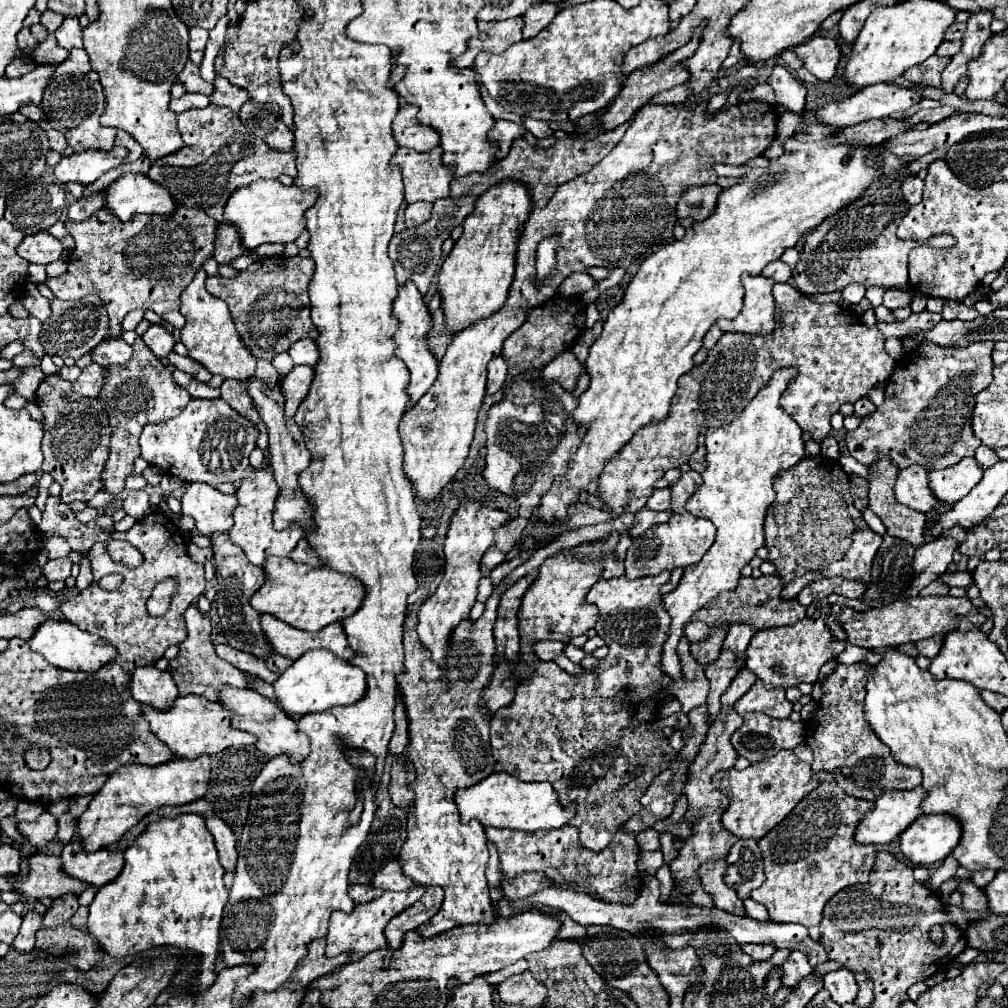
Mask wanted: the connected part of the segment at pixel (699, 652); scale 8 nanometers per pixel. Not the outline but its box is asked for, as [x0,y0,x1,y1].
[690,625,728,665]

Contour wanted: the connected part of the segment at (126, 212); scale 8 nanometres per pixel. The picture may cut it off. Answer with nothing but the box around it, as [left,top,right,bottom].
[104,175,176,221]

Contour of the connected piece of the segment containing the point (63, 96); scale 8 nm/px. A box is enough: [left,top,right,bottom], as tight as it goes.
[42,75,116,153]

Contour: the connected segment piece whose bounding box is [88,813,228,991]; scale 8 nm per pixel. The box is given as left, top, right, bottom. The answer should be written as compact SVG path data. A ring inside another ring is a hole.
M182 813L182 815L176 815L174 819L170 817L160 817L158 821L152 821L148 823L148 827L136 837L136 841L124 851L124 869L122 873L110 881L108 885L102 885L94 897L94 901L90 903L90 915L88 915L88 933L92 933L98 941L100 941L100 947L110 953L112 957L126 957L126 955L132 955L132 953L138 953L138 951L144 951L144 949L150 949L154 945L176 945L176 947L182 947L182 949L188 949L190 953L200 953L204 955L202 957L202 973L198 977L198 985L196 989L206 989L208 985L212 985L214 977L216 977L216 955L218 955L218 933L220 933L220 923L222 923L222 911L224 911L224 905L226 905L226 899L228 899L228 891L224 887L224 881L222 881L222 875L224 875L224 867L220 865L220 859L218 859L218 851L216 851L216 845L212 841L212 835L208 833L208 827L204 825L204 817L202 815L196 815L196 813Z

